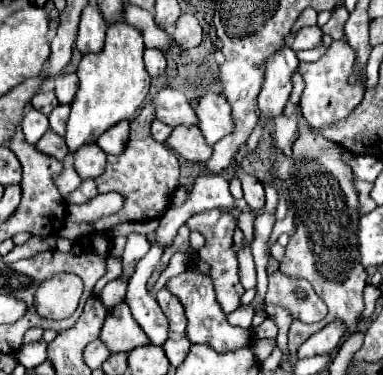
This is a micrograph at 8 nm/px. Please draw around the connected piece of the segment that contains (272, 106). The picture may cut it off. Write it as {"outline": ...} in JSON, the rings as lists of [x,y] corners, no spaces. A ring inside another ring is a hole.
{"outline":[[[289,46],[281,48],[277,54],[269,58],[267,70],[265,70],[265,82],[257,98],[261,116],[259,116],[259,124],[255,126],[253,134],[247,140],[249,150],[255,150],[259,138],[263,136],[265,124],[269,120],[275,120],[283,112],[291,94],[291,74],[295,72],[297,66],[299,66],[299,60]]]}

